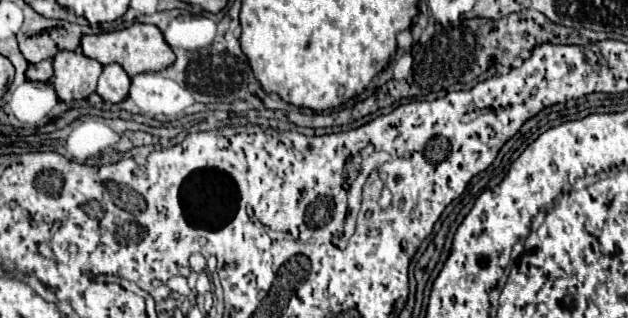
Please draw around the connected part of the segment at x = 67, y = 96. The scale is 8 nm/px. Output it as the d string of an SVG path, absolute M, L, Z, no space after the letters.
M62 50L54 56L54 78L52 86L62 102L84 100L96 90L102 64L86 58L80 50Z

